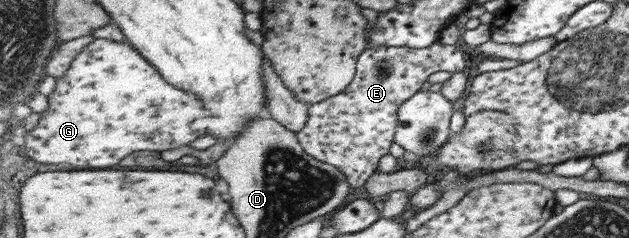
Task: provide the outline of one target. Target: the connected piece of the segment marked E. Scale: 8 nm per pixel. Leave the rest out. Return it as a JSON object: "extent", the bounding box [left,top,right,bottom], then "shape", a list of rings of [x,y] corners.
{"extent":[297,42,466,186],"shape":[[[436,42],[428,48],[410,48],[404,46],[376,46],[369,47],[359,56],[355,79],[342,94],[331,96],[330,99],[313,104],[309,110],[306,126],[297,134],[303,150],[316,160],[325,164],[335,165],[340,169],[351,186],[365,186],[367,181],[378,171],[380,158],[391,154],[395,145],[395,134],[399,123],[399,110],[402,104],[410,100],[422,90],[424,82],[434,72],[442,70],[450,73],[462,72],[466,68],[466,54],[458,49],[458,44],[446,45]]]}

